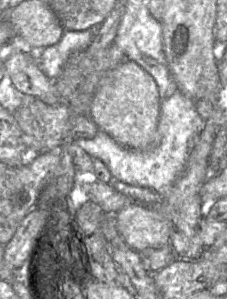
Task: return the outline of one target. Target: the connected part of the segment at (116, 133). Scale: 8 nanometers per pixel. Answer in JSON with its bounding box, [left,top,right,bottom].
[90,60,160,150]

